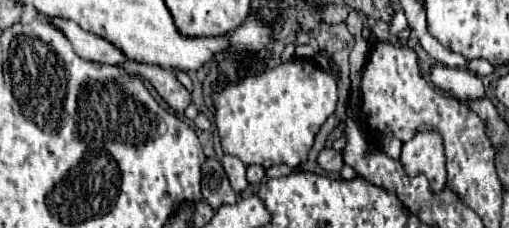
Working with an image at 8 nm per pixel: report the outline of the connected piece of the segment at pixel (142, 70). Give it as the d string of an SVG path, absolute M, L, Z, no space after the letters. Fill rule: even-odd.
M125 60L123 64L119 64L123 70L129 70L129 74L145 78L153 84L153 88L159 92L159 96L179 114L183 114L183 110L189 106L191 102L191 94L185 90L185 86L175 78L175 74L171 70L159 68L159 66L149 66L149 64L137 64L131 60Z

